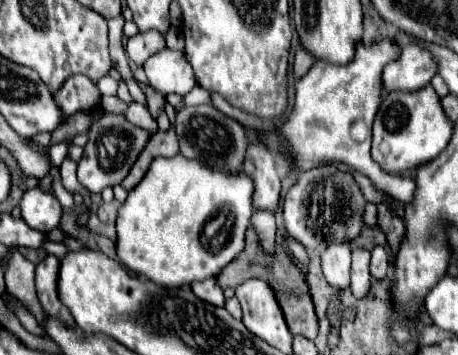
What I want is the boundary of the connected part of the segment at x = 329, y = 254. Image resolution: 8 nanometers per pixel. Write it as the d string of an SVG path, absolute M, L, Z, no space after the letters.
M333 244L333 248L325 248L321 252L321 266L325 280L335 290L347 290L349 288L349 274L351 274L351 248L345 248L345 244Z

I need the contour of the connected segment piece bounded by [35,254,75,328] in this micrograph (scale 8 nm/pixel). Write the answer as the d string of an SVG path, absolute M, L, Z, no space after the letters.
M47 254L39 264L35 272L35 288L37 298L45 310L47 316L53 316L61 320L67 328L73 328L75 320L69 316L69 310L57 300L57 256Z

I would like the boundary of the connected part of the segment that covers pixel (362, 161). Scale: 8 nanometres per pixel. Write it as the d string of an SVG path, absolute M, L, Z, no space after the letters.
M383 40L371 46L363 42L357 44L355 58L345 64L329 64L317 60L311 70L295 82L295 106L291 114L275 128L267 132L271 142L287 148L291 160L291 172L299 174L313 166L327 162L345 162L369 180L373 186L387 194L389 198L407 204L413 198L415 180L411 176L393 176L381 170L369 150L371 150L371 124L381 102L381 72L397 58L397 44L393 40Z

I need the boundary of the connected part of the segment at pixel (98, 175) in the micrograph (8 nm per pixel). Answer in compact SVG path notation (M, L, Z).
M103 112L101 118L97 118L89 128L89 140L87 140L83 158L77 166L79 182L93 194L101 192L105 186L119 184L129 174L131 166L135 164L135 160L139 158L141 150L147 146L149 140L151 140L151 132L129 122L125 114Z

